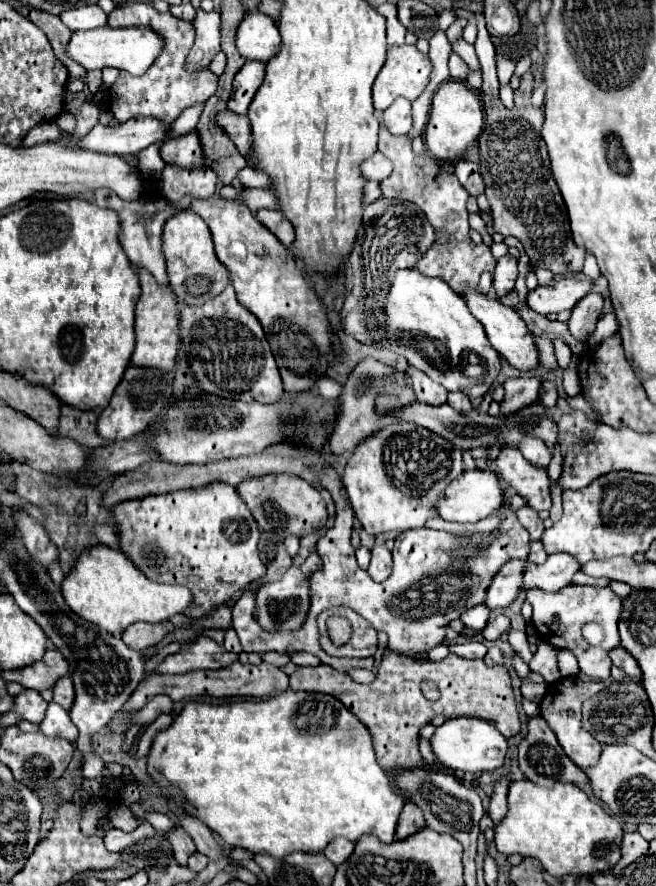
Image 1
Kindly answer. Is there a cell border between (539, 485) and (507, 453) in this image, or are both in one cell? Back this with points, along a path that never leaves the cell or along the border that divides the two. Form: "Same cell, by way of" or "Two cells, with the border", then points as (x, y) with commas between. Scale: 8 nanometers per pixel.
Same cell, by way of (539, 480)

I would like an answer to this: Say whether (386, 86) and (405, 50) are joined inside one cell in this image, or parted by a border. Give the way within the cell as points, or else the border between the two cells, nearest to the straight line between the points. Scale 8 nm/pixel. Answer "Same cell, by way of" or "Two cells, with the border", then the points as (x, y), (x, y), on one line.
Same cell, by way of (393, 86)

